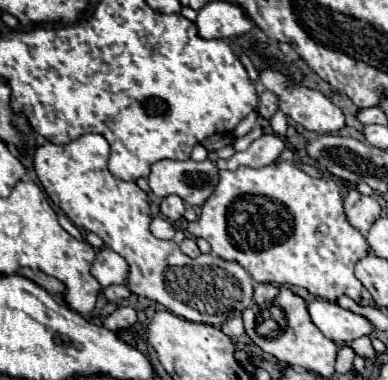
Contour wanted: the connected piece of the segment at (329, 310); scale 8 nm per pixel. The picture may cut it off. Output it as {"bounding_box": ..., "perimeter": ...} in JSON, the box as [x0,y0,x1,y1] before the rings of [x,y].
{"bounding_box":[308,298,372,344],"perimeter":[[[312,298],[308,302],[308,312],[314,326],[336,344],[350,344],[352,340],[372,332],[372,324],[364,316],[344,310],[324,298]]]}

